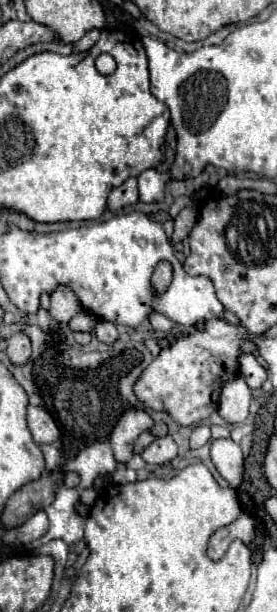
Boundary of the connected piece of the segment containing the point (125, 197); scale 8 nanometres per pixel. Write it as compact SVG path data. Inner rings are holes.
M131 177L127 179L121 187L113 189L109 199L107 199L107 209L109 211L119 211L119 209L125 209L125 207L131 207L135 205L139 199L139 191L137 191L137 179Z

